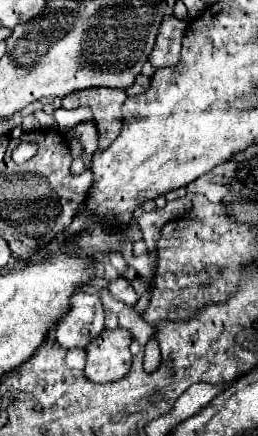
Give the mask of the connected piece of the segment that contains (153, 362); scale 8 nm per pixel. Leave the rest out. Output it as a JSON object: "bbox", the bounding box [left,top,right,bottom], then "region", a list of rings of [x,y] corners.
{"bbox":[145,338,161,370],"region":[[[151,338],[145,346],[145,370],[155,370],[157,364],[161,362],[159,358],[159,344],[155,338]]]}

